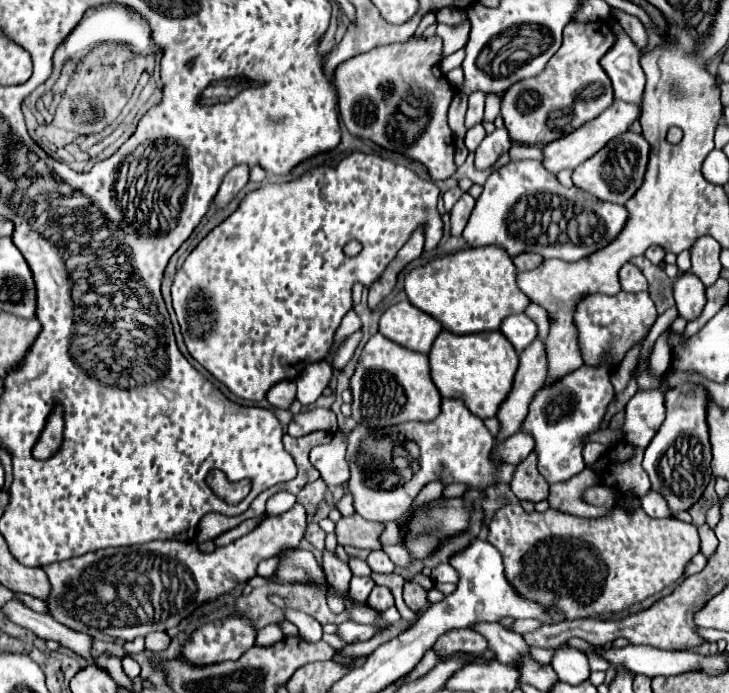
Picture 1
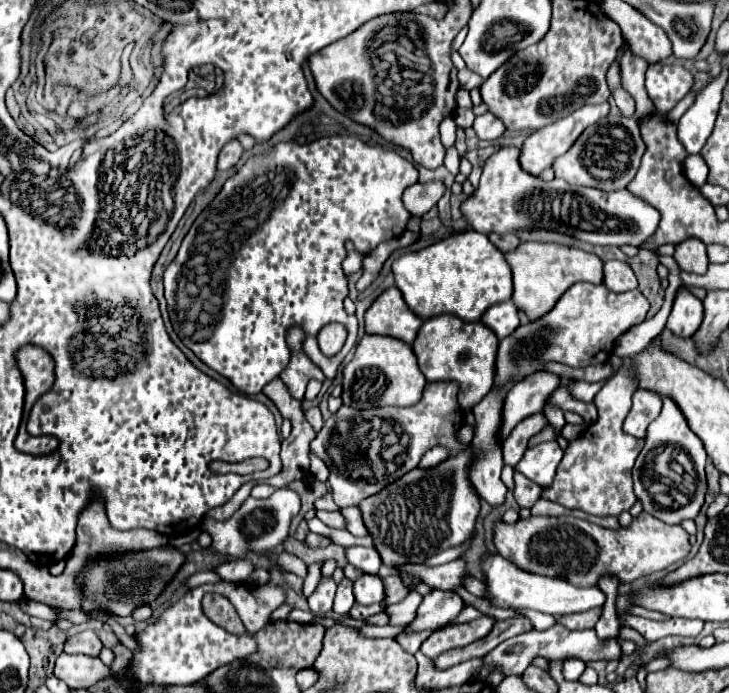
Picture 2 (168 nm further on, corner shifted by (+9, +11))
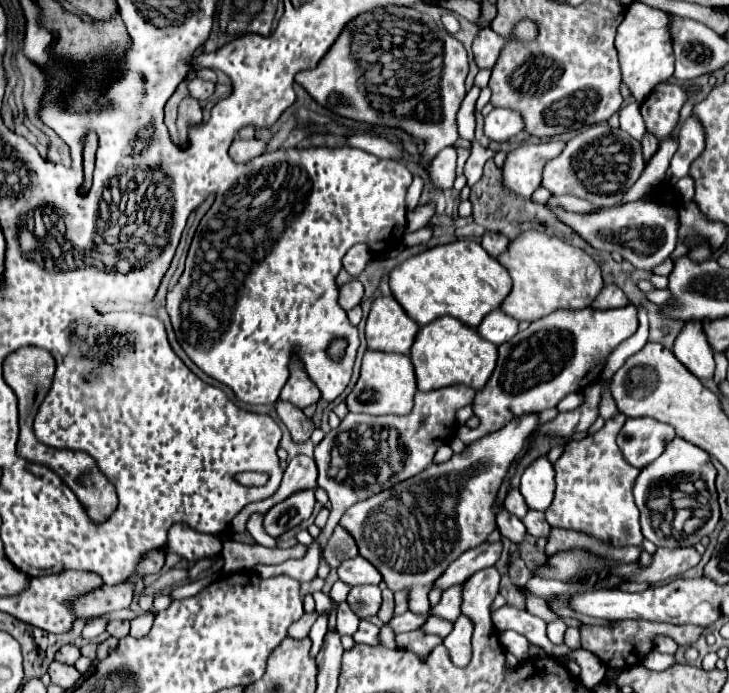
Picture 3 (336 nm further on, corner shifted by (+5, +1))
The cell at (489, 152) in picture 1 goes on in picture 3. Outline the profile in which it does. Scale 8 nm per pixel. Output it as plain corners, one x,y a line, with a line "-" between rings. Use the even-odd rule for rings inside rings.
493,109
485,117
485,135
491,141
509,141
509,137
523,131
523,117
515,109

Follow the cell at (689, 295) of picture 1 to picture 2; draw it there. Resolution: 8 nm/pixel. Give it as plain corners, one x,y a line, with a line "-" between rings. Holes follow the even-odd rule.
685,285
679,287
673,301
673,309
667,319
667,329
679,337
691,337
699,329
701,321
703,321
703,303

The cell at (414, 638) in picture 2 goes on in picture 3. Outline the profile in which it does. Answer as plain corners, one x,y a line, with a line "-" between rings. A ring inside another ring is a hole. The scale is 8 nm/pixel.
459,615
453,623
453,631
443,639
443,645
449,649
449,655
457,667
465,667
471,659
471,633
473,623
465,615

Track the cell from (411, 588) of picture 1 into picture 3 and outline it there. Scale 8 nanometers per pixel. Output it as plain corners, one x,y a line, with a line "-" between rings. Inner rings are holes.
383,589
383,603
381,603
381,609
379,609
377,617
383,623
389,623
389,619
393,617
393,593
389,589

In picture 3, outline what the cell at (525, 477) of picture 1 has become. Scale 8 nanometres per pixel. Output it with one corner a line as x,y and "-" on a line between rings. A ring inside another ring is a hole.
527,511
527,515
523,517
523,525
527,527
527,533
533,537
549,537
551,525
545,521
545,515
539,511

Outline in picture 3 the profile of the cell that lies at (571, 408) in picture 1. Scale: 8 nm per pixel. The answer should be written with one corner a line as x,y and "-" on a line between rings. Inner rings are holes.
547,457
537,459
533,465
525,469
519,491
529,509
547,511
555,491
555,471
553,465
547,461

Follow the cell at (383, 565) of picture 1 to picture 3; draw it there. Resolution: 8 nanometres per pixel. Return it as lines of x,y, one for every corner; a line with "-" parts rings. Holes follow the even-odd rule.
353,557
353,559
347,559
339,565
337,569
337,575
343,583
347,585
379,585
381,583
381,575
379,571
363,557

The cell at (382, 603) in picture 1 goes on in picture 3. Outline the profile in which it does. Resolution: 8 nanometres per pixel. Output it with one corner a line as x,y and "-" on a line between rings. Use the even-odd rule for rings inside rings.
363,585
363,587
351,587
347,595
347,603
351,611
359,617
371,617
381,607
381,589
377,585

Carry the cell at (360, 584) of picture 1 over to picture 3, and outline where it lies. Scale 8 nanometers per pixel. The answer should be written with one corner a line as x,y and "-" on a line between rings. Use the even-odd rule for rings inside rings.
341,603
337,607
337,633
339,635
353,635
357,631
359,617
349,609
347,603

